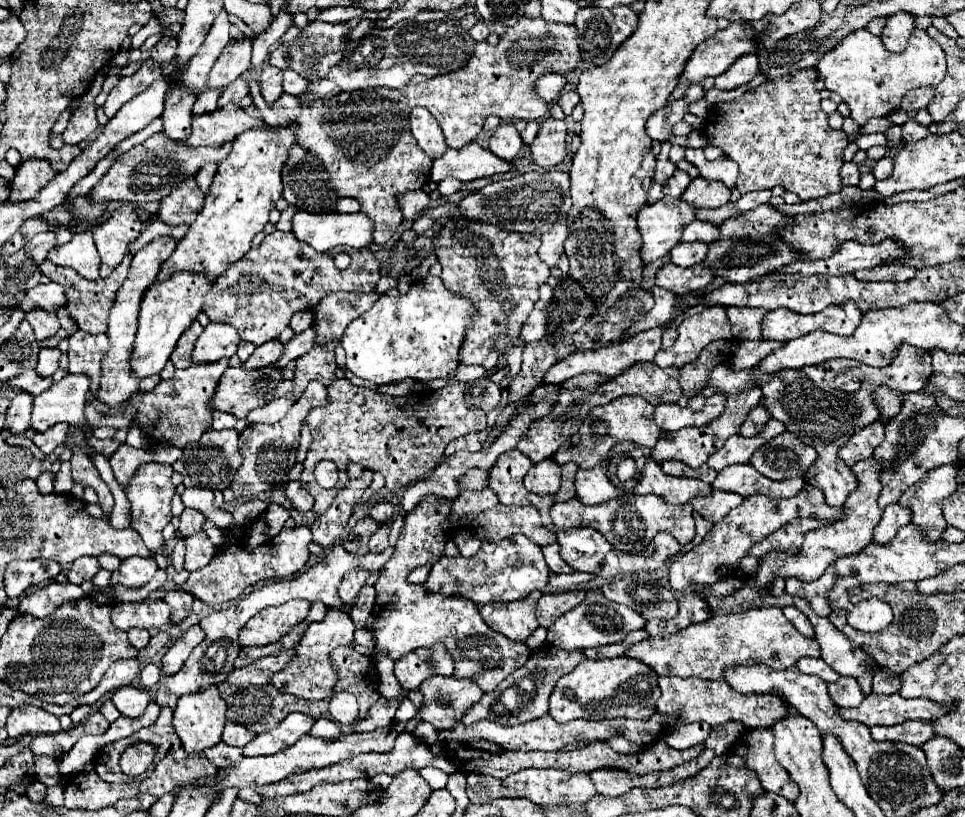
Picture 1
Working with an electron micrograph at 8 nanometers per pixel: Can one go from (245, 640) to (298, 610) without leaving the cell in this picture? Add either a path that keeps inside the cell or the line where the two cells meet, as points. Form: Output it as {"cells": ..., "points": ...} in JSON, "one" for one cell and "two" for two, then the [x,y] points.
{"cells":"one","points":[[271,618]]}

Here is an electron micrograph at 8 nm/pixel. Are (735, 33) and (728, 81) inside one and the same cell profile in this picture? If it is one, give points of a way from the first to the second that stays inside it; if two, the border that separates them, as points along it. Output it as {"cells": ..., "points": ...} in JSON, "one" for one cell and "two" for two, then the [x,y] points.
{"cells":"two","points":[[715,79],[720,74],[725,74],[726,70],[729,70],[730,66],[733,66],[734,62],[744,54],[756,53]]}

